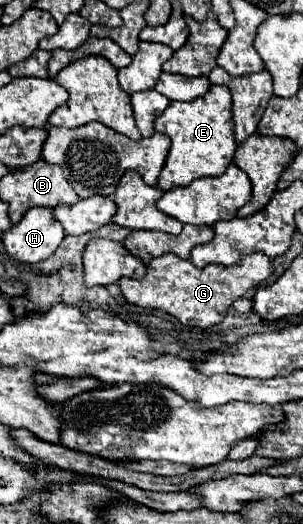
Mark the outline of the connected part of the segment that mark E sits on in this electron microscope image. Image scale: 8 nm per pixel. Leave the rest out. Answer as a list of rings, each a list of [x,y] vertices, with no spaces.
[[[210,86],[210,90],[192,102],[170,102],[162,116],[156,118],[154,130],[168,134],[172,140],[166,164],[160,172],[158,186],[170,190],[186,186],[202,176],[220,176],[232,164],[236,152],[232,96],[226,86]]]

